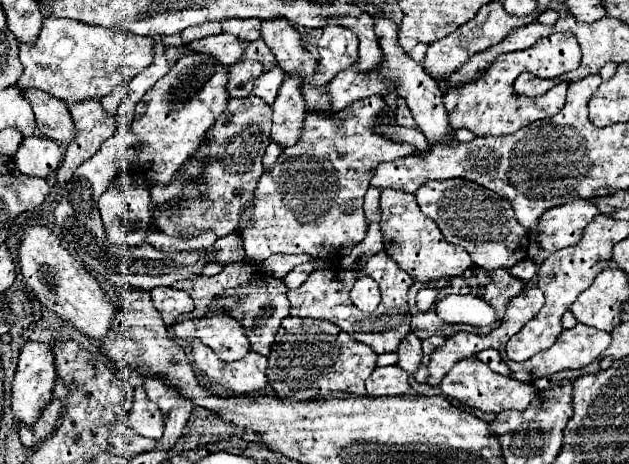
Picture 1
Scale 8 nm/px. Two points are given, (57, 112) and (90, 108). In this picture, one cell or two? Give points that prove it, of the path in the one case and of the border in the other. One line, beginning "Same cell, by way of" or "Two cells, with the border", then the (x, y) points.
Two cells, with the border (68, 104), (68, 108), (71, 112), (71, 117), (73, 118), (74, 125), (74, 137), (73, 140), (68, 144)

